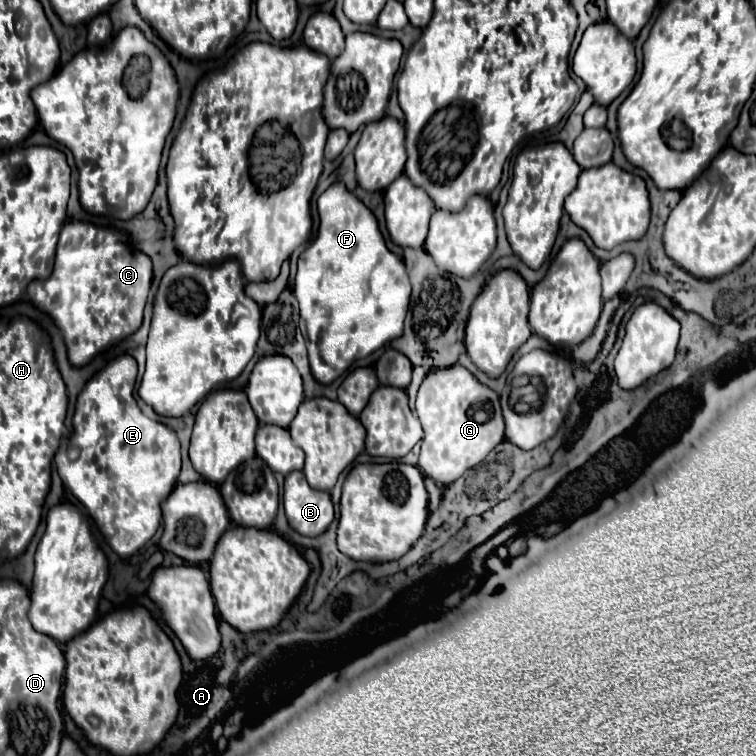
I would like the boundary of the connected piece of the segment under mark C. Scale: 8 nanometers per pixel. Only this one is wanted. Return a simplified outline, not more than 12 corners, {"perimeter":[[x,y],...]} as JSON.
{"perimeter":[[61,230],[27,294],[71,366],[141,326],[153,272],[119,232]]}

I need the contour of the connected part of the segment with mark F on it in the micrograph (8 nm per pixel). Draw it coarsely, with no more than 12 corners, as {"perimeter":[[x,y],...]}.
{"perimeter":[[343,182],[293,294],[331,384],[401,336],[411,286]]}

